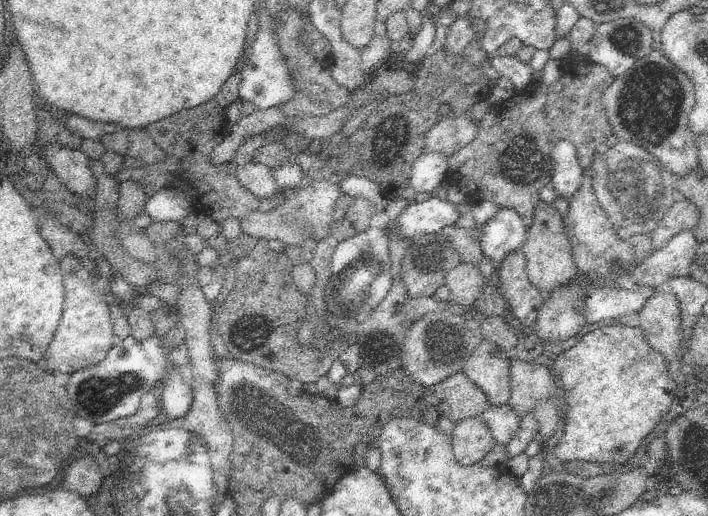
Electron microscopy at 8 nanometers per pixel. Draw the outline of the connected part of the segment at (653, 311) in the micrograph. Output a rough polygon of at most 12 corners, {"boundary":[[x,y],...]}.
{"boundary":[[657,288],[641,308],[640,327],[669,363],[680,358],[681,310]]}

